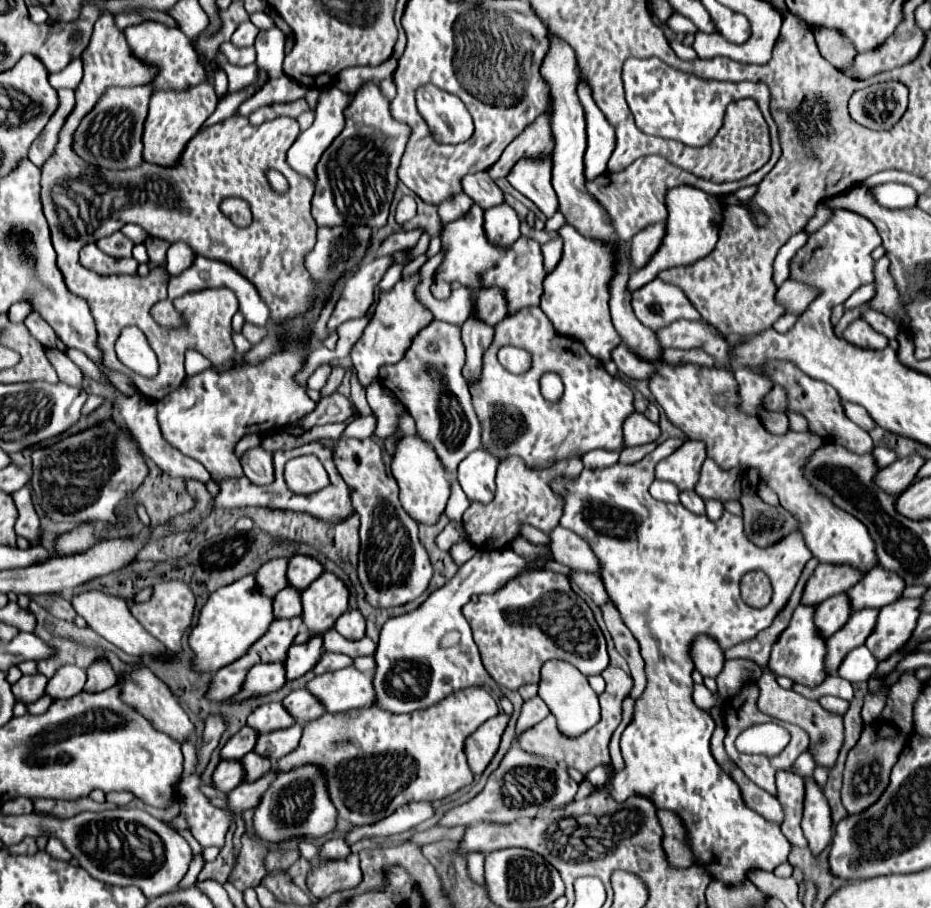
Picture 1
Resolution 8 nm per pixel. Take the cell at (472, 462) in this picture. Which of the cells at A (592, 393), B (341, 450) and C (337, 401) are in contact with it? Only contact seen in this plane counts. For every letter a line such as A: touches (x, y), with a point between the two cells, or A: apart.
A: touches (490, 453)
B: apart
C: apart

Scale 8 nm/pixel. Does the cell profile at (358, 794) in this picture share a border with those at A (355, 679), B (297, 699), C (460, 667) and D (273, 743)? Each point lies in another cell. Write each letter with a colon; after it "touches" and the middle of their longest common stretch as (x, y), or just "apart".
A: touches (348, 711)
B: touches (314, 718)
C: touches (434, 703)
D: touches (294, 749)

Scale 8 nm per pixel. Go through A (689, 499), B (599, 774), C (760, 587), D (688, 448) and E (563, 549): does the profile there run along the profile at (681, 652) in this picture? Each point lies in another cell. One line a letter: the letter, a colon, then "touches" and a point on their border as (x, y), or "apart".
A: touches (689, 509)
B: touches (606, 779)
C: touches (770, 584)
D: touches (665, 458)
E: touches (587, 543)

